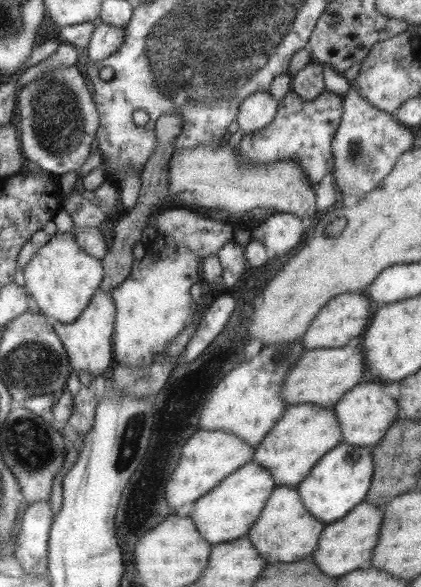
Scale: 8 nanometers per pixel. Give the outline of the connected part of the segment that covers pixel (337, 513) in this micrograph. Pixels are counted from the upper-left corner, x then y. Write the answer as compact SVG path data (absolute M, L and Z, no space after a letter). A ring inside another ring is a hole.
M341 442L314 465L309 476L297 485L297 492L311 516L315 516L326 525L333 524L366 500L374 470L372 448Z

